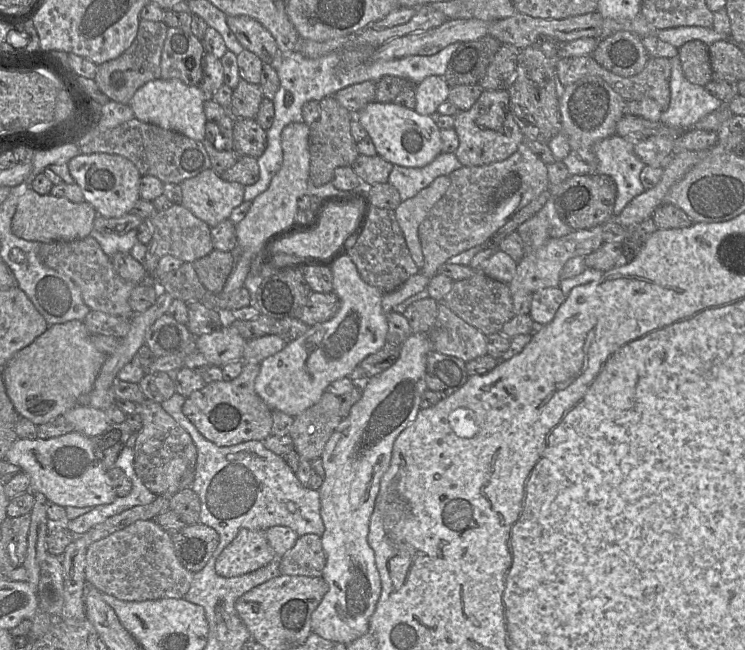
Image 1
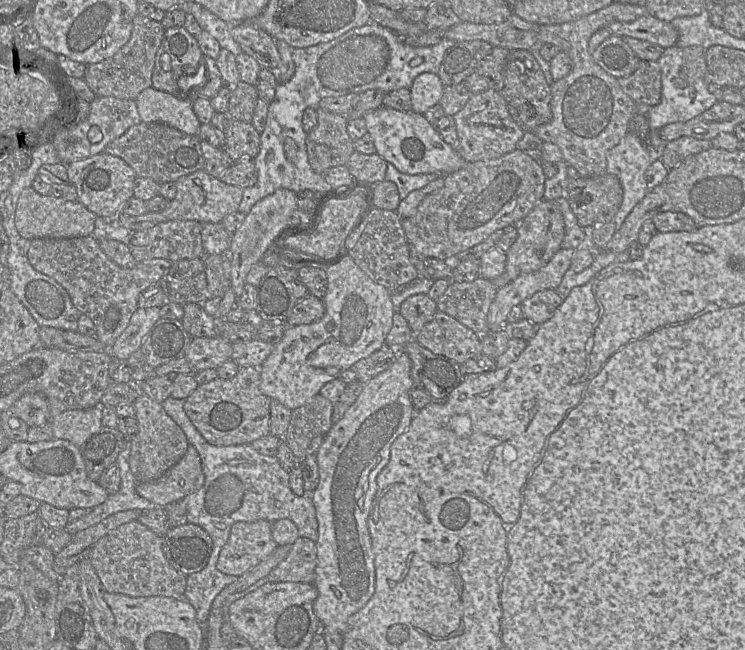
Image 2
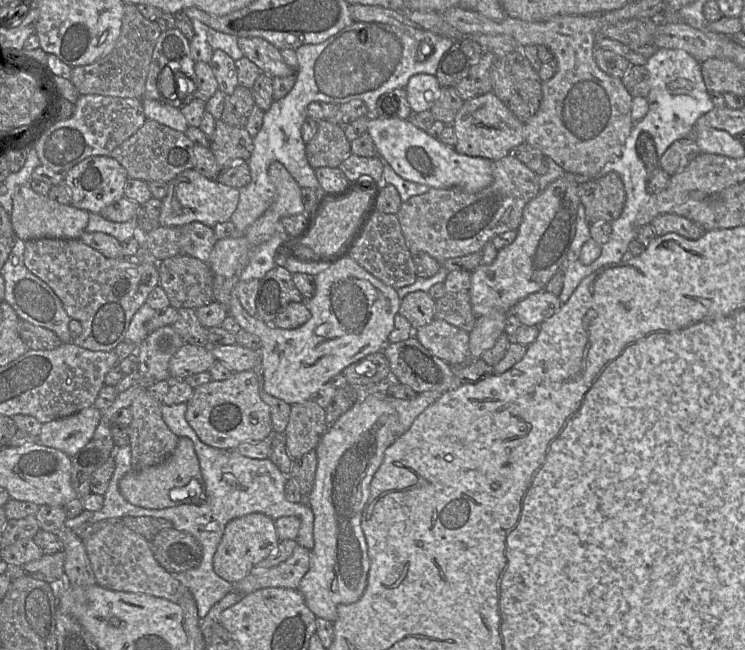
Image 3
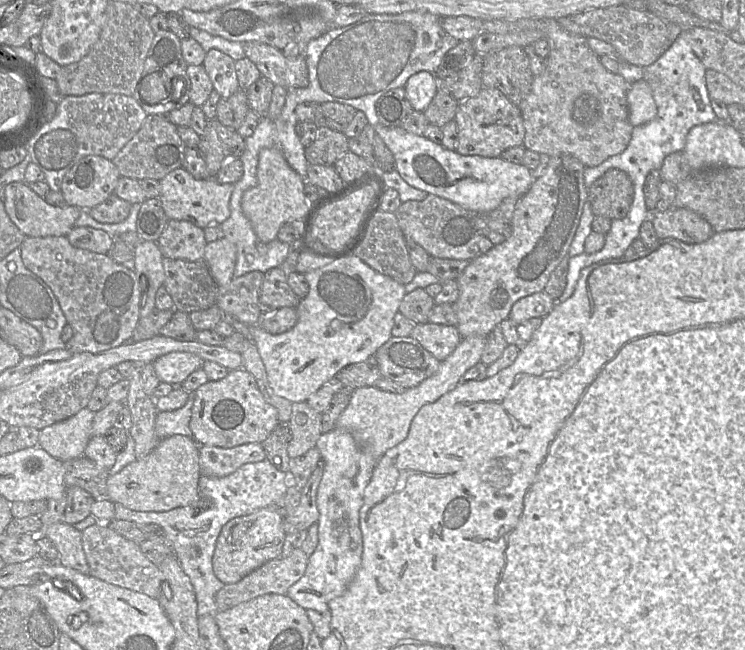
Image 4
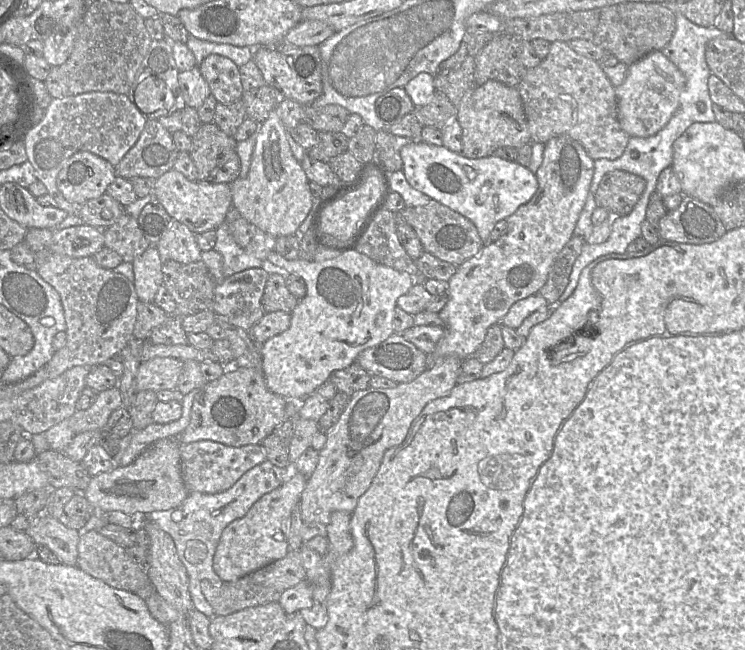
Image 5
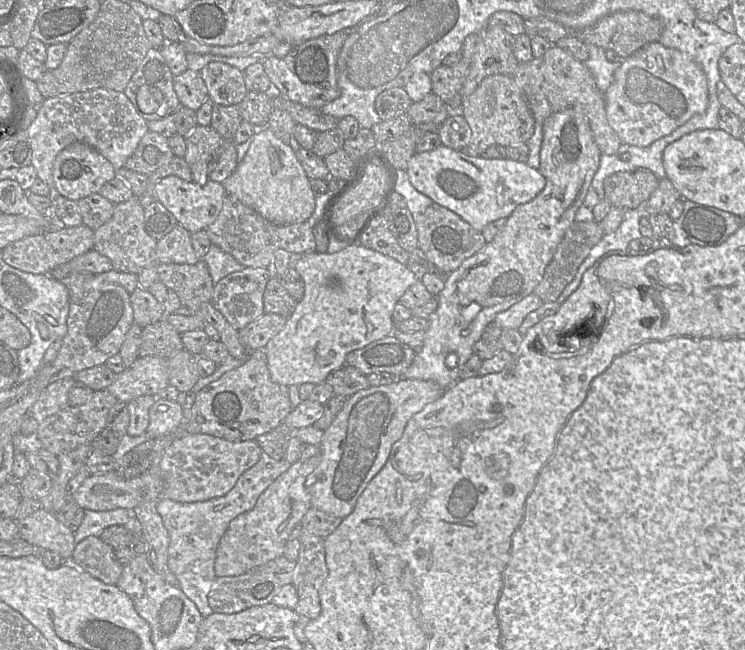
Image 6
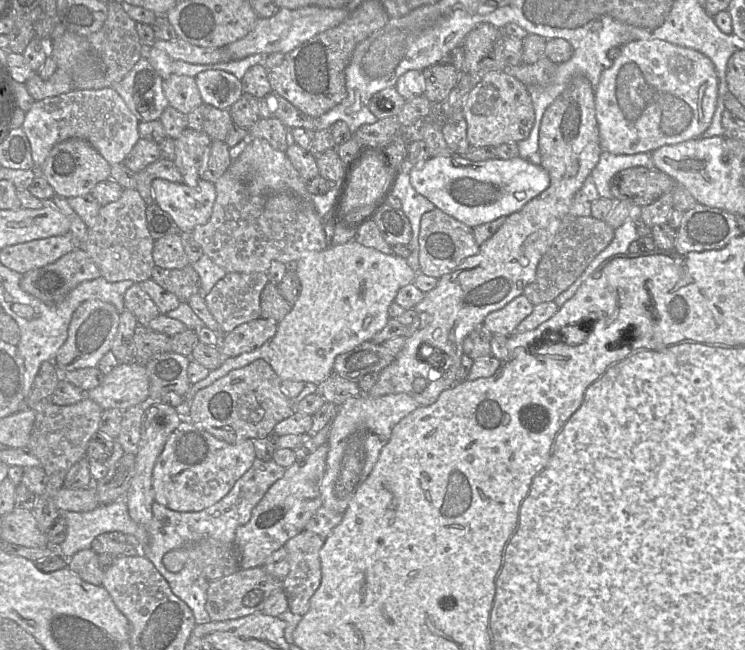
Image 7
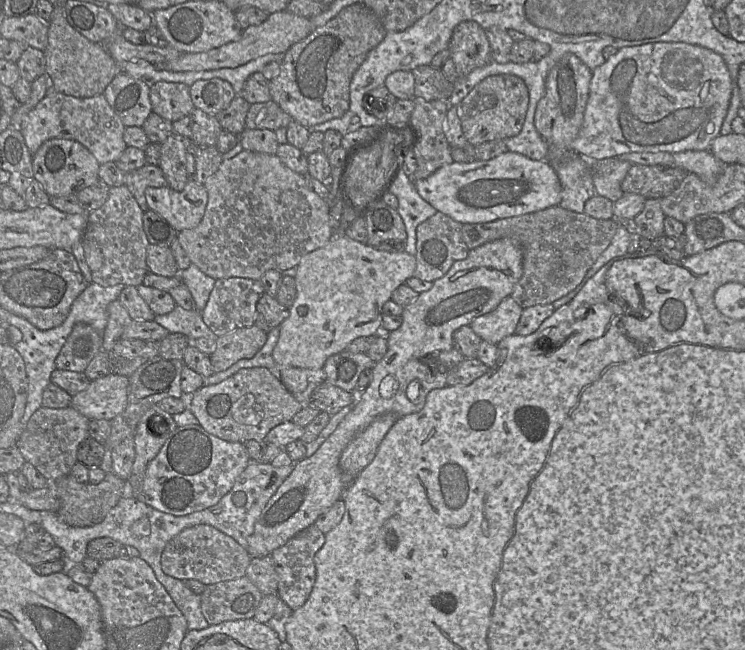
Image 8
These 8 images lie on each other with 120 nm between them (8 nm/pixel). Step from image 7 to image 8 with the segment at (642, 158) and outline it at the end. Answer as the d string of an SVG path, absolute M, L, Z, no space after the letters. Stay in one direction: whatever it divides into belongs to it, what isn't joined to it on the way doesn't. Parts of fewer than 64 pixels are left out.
M617 157L589 161L596 194L615 203L624 195L621 183L632 164Z

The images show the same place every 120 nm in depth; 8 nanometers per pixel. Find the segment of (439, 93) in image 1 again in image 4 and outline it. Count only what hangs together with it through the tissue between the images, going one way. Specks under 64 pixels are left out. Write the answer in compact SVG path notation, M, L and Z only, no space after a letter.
M421 71L409 77L405 85L407 98L415 111L424 112L440 88L440 80Z

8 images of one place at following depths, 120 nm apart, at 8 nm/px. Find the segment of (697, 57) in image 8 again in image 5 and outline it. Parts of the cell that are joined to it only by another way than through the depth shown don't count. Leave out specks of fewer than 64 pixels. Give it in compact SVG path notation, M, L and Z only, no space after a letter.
M653 51L628 66L624 82L616 87L617 117L630 137L650 137L659 132L679 107L686 79L662 51Z

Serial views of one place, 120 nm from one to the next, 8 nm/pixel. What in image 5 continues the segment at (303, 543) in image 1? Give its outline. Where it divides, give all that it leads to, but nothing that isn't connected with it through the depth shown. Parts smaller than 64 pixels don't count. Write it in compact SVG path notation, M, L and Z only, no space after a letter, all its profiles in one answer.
M289 550L285 557L276 560L256 571L233 582L223 582L220 587L213 587L208 580L200 582L201 592L214 611L214 615L226 616L245 608L264 605L270 602L278 602L281 594L294 587L305 579L305 570L302 565L302 556L299 550Z

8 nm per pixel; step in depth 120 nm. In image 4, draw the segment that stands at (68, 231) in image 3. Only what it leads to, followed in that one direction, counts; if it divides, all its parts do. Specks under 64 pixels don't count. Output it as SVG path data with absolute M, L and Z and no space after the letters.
M11 182L6 186L4 206L12 222L26 237L67 236L81 214L81 209L76 206L48 204L26 182Z

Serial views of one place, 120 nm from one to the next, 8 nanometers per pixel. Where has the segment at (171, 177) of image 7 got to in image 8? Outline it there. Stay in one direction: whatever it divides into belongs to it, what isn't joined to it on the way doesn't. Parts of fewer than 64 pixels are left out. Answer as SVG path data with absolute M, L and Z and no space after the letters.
M145 164L126 173L125 186L130 190L143 212L149 210L145 190L147 187L168 186L163 171L158 165Z

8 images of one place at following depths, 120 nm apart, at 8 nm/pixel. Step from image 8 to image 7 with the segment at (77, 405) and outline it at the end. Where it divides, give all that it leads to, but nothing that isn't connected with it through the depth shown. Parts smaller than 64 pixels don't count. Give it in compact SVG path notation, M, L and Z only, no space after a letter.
M120 363L105 375L102 383L87 391L86 397L103 410L117 408L122 411L150 401L149 377L145 365Z

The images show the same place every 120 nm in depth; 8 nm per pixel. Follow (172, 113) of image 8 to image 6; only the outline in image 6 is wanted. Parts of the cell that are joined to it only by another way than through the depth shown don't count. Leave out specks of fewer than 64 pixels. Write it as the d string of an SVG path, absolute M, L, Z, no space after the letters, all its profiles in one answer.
M187 69L174 76L174 90L182 106L198 110L208 98L208 91L198 71Z

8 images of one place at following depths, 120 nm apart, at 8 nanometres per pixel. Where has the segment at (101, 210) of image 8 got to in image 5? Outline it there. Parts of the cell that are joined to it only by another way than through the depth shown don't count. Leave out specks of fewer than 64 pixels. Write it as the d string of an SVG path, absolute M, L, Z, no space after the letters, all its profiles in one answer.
M124 212L104 232L104 246L118 253L124 262L132 262L149 246L149 241L138 226L137 219Z

